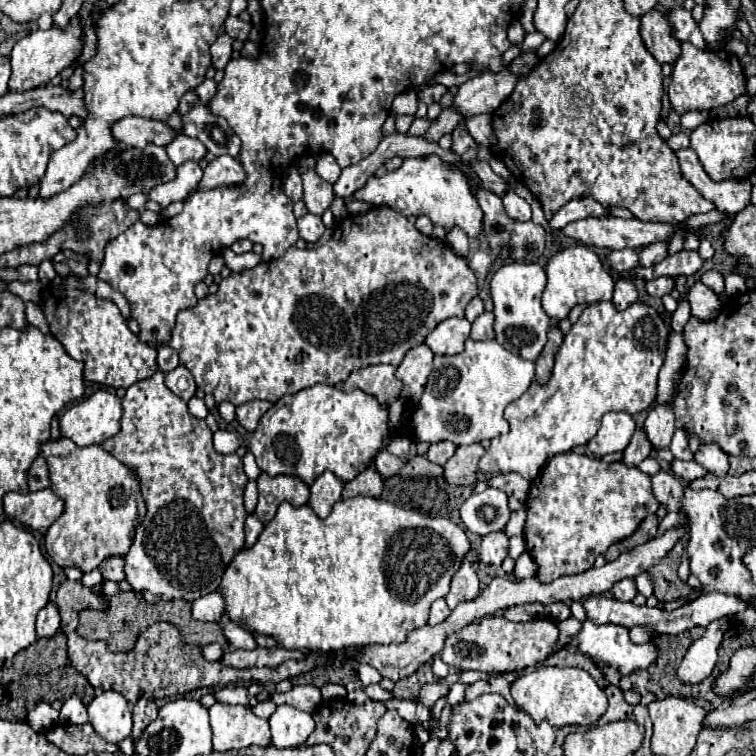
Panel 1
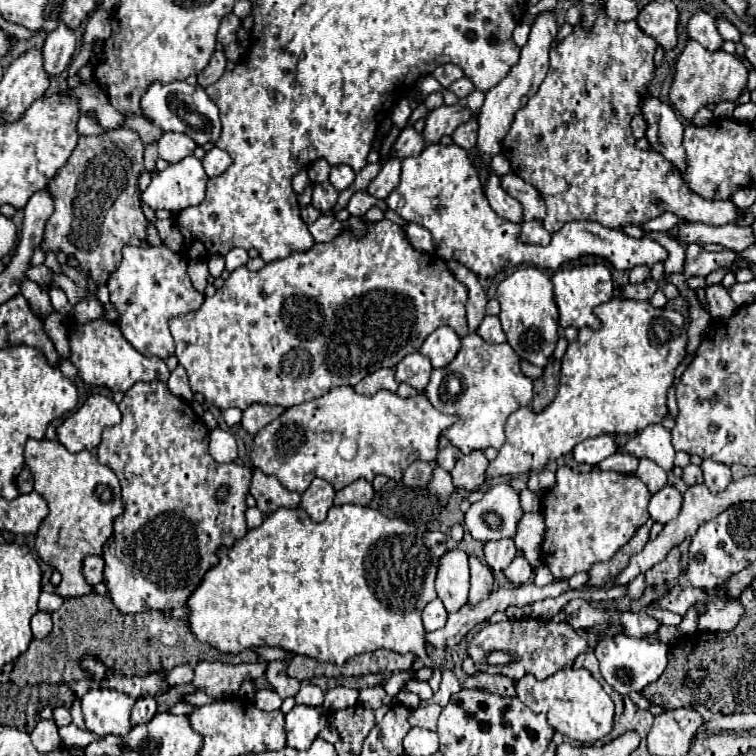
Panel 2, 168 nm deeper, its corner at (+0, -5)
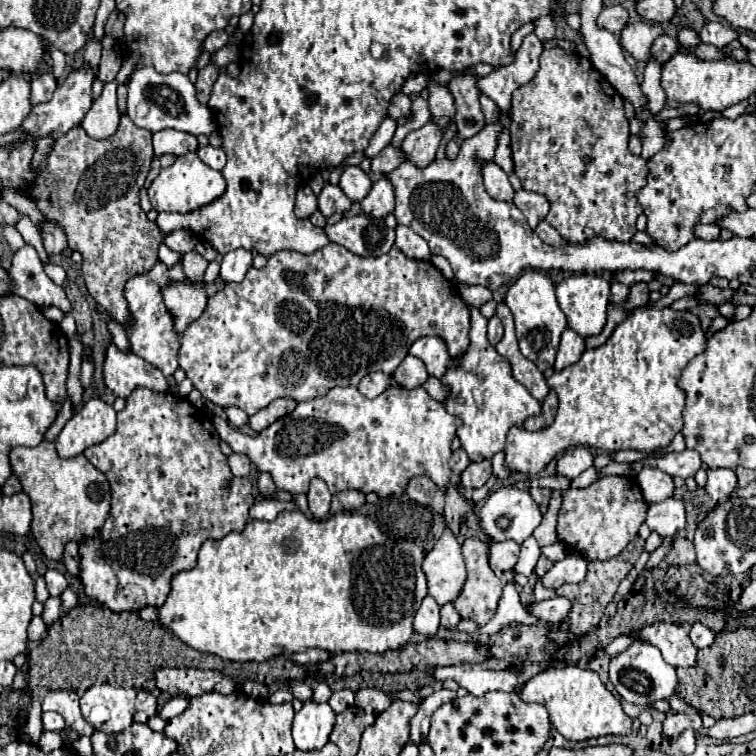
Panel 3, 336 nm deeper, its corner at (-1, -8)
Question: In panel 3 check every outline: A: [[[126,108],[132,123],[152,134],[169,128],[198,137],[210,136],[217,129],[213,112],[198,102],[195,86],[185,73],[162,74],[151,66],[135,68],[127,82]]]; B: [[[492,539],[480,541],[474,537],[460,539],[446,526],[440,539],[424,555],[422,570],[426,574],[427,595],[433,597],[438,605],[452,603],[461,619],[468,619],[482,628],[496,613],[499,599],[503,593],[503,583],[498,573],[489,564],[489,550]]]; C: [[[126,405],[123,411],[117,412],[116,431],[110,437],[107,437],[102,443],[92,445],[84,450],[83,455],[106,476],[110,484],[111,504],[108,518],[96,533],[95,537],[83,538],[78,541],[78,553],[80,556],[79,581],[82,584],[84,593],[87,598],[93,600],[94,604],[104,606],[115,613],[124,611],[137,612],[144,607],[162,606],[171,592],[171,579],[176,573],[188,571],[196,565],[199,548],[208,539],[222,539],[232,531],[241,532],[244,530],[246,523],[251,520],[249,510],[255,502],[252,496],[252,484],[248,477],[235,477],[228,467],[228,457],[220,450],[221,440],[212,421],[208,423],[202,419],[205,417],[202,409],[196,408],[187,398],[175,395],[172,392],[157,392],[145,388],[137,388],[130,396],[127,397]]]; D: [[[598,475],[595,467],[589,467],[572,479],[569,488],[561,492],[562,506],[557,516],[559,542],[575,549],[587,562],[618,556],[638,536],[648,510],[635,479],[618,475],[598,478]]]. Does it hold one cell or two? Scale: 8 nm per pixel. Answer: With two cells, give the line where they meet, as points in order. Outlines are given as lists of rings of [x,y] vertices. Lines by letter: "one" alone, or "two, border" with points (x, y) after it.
A: one
B: two, border (462, 539), (460, 551), (465, 566), (465, 581), (455, 598), (450, 602)
C: one
D: two, border (599, 478), (588, 486), (569, 488)

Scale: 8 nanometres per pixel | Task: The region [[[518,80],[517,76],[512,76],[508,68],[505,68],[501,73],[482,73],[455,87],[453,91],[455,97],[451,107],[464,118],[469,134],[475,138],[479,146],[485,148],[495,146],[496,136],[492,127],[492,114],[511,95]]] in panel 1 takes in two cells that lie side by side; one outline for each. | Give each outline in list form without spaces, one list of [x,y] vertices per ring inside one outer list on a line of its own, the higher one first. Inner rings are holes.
[[[508,68],[501,73],[482,73],[478,77],[467,79],[465,83],[455,87],[451,107],[464,120],[471,120],[475,115],[493,114],[511,95],[518,80]]]
[[[492,114],[475,115],[471,120],[464,120],[464,123],[479,146],[485,148],[495,146],[496,136],[492,127]]]

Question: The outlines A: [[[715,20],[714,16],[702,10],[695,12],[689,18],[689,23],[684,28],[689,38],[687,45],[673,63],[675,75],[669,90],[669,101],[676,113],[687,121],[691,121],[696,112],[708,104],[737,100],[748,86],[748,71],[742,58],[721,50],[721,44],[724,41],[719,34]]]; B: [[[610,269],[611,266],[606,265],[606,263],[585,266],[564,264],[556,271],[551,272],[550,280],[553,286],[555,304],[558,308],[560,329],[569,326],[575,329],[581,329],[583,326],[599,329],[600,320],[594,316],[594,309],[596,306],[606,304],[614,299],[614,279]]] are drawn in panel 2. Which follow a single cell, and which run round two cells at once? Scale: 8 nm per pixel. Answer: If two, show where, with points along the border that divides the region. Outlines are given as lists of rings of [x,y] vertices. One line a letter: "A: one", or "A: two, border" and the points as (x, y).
A: two, border (689, 39), (698, 41), (709, 50), (720, 49)
B: one

